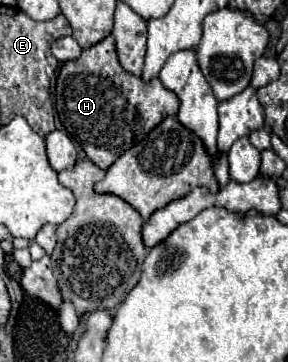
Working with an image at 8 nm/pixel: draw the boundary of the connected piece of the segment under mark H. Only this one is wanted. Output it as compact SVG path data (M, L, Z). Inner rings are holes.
M108 35L100 43L88 47L82 51L82 55L74 61L66 61L58 73L56 81L56 91L54 91L54 103L58 117L62 125L66 127L68 135L80 143L84 153L88 155L90 161L94 161L98 167L108 169L124 151L128 151L136 141L144 139L150 129L154 129L164 117L176 115L180 107L180 99L162 87L158 79L144 81L142 77L130 75L128 71L122 69L118 57L116 57L116 47L114 47L114 37Z

